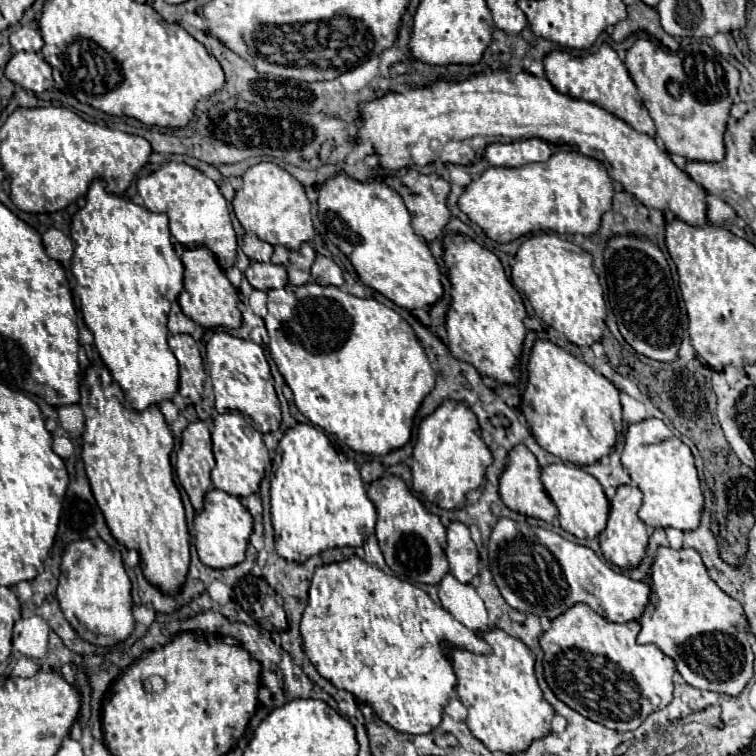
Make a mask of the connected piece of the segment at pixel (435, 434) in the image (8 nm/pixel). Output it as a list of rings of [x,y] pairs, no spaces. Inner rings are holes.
[[[444,400],[432,414],[422,418],[412,452],[412,484],[430,502],[442,508],[462,508],[466,492],[484,480],[484,470],[492,462],[490,450],[480,436],[474,412],[456,400]]]

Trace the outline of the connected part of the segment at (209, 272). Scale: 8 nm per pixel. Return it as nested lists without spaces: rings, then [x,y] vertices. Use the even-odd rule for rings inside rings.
[[[200,246],[200,248],[184,250],[182,264],[184,264],[184,290],[178,296],[178,304],[182,312],[204,328],[216,328],[216,326],[238,328],[242,324],[242,314],[238,308],[240,302],[238,290],[226,278],[224,270],[216,262],[216,256],[208,248]]]

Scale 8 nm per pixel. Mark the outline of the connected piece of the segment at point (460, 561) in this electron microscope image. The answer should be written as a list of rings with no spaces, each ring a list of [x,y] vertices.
[[[450,522],[446,534],[446,558],[450,562],[450,572],[460,582],[470,582],[478,574],[478,550],[470,538],[470,530],[462,522]]]

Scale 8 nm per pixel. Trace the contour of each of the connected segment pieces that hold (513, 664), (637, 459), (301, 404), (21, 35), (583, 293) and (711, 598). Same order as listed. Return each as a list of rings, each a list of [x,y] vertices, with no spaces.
[[[500,628],[482,630],[478,636],[490,644],[490,654],[474,654],[442,642],[442,650],[450,658],[456,674],[456,694],[468,708],[466,724],[488,750],[504,754],[522,752],[532,740],[550,732],[550,720],[554,716],[534,676],[534,652],[522,640]]]
[[[648,418],[628,426],[622,464],[628,470],[632,484],[636,484],[644,494],[642,508],[638,510],[638,516],[644,524],[654,528],[674,526],[680,530],[694,530],[698,526],[704,496],[700,490],[694,456],[690,448],[680,438],[676,438],[662,420]]]
[[[308,282],[302,286],[294,286],[294,284],[286,284],[284,288],[278,290],[268,290],[268,316],[264,318],[268,334],[270,334],[270,352],[272,358],[280,370],[280,374],[284,376],[286,384],[292,388],[294,392],[294,402],[298,406],[298,410],[310,418],[310,422],[314,426],[320,426],[322,430],[326,430],[326,434],[334,434],[338,436],[338,440],[346,442],[352,450],[356,452],[364,452],[364,454],[374,454],[374,456],[382,456],[390,450],[402,448],[412,434],[412,422],[414,422],[414,414],[420,406],[420,402],[424,400],[424,396],[434,388],[434,380],[436,380],[436,372],[432,370],[428,356],[424,352],[424,348],[420,346],[414,330],[410,328],[410,324],[392,308],[388,308],[386,304],[374,300],[374,298],[358,298],[352,296],[344,290],[340,290],[338,286],[320,286],[316,282]]]
[[[22,26],[20,30],[10,34],[10,44],[12,44],[12,50],[40,52],[40,48],[44,46],[44,40],[38,34],[38,30],[34,30],[32,26]]]
[[[534,234],[526,238],[516,252],[512,284],[530,300],[536,316],[554,326],[572,344],[592,346],[600,342],[606,318],[604,290],[592,268],[592,256],[580,246],[556,234]]]
[[[658,546],[644,582],[652,588],[652,600],[638,618],[642,626],[638,642],[656,644],[676,662],[676,670],[688,684],[738,696],[754,676],[754,652],[748,642],[748,622],[740,602],[716,586],[700,554],[692,548],[674,550]]]

